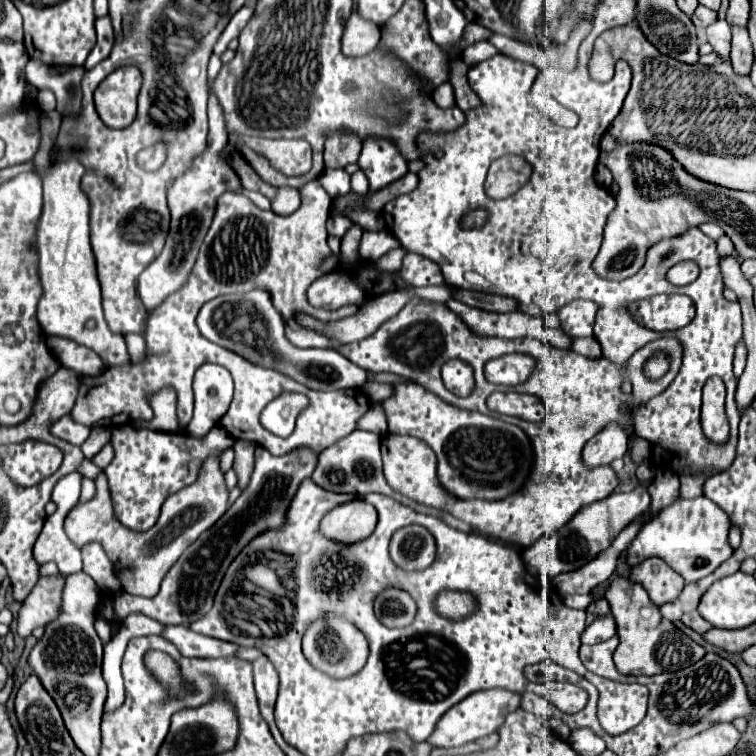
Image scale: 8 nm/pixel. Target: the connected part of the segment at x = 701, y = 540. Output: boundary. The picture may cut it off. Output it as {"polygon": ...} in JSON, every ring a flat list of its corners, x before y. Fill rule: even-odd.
{"polygon":[[700,496,692,500,676,500,642,526,638,536,628,546,628,562,630,566,636,566,646,558,658,556,666,564,670,564,672,570,676,570,684,578,686,584,690,584,712,574,724,560,732,556,728,530,730,518,710,498]]}

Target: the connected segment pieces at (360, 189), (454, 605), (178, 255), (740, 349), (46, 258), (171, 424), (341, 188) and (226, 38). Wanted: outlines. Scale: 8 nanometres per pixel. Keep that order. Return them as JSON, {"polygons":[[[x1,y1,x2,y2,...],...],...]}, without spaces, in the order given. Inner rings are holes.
{"polygons":[[[358,170,356,174,352,174,352,192,366,194,368,190,370,190,370,186,368,186,368,178,366,178,364,170]],[[446,590,436,596,436,612,448,620,466,618,476,610,476,598,468,592]],[[208,116,210,122,210,134,208,134,208,148,204,150,202,156,198,156,192,164,192,168,182,174,180,178,176,178,170,188,168,188,168,208,172,212,172,224,170,224,170,232,164,244,162,254,140,274,138,280,138,294,144,302,144,306,152,306,156,308,164,298,168,298,168,294,174,294,174,290,180,290,180,286,188,280,188,274,192,272,192,266,198,258,198,250,202,240,206,240,206,230,212,228,214,217,214,210,216,210,216,198,222,194,222,202,226,208,226,198,232,198,228,194,240,194,250,198,258,208,262,210,270,210,270,202,266,196,262,196,260,192,250,192,244,190,240,180,236,178,234,170,224,162,222,158,222,148,228,142,226,136,226,128,224,128,224,116],[240,192,240,193,237,193],[205,236,205,239,204,239]],[[744,340,736,346,736,354,734,354,734,376,740,378,742,372,744,372,744,366,746,366,746,346,744,346]],[[70,158,52,164,50,172,42,178,43,205,36,246,40,254,40,280,44,294,38,304,38,322,44,334,72,338,78,344,88,346,90,350,100,354,106,368,124,366,128,364,128,360,142,362,146,354,144,338,138,334,120,336,110,332,102,314,96,262,90,248,90,202,80,188,80,178,84,172,86,168,76,158]],[[170,388,156,392,150,398,154,418,150,422,138,422,137,428,147,428,164,432,178,432,178,419,176,414,176,394]],[[324,170,320,184,332,198,338,198,350,192,350,174,346,170]],[[244,6,244,8,240,8,240,10,232,16,232,20,228,22,226,30,222,32,222,36,220,36,220,40,218,40,216,48,214,48,214,52,216,52,218,56,228,48,228,42,230,42,232,38,238,38,240,30,248,24,248,20,252,18,252,14,254,14,254,10,252,10,252,8,248,8,248,6]]]}

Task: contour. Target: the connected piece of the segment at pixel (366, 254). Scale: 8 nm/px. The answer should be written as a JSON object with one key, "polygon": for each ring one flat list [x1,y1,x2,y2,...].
{"polygon":[[365,230,362,234,362,240,358,244,358,254,365,261,376,262,388,250,400,245,400,242,396,240,396,236,388,230,380,230,380,232]]}

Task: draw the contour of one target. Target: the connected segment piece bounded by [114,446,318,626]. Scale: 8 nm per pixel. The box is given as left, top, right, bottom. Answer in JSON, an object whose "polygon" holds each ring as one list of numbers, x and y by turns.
{"polygon":[[258,446,252,480,248,488,240,494,240,498,234,502,234,506,230,506,228,512,212,528,200,534,200,538,182,552,178,562,170,568,170,572,162,580,160,592,156,596,140,598,126,592,118,594,114,598,116,616,122,620,130,612,138,612,138,614,148,614,150,618,156,618,160,624,190,626,194,620,208,614,214,602,214,594,230,562,240,554,240,550,252,538,256,538,268,528,278,528,284,524,286,508,290,500,294,498,300,482,312,476,316,468,316,458,318,454,314,450,292,450,292,454,272,456,268,450]]}

